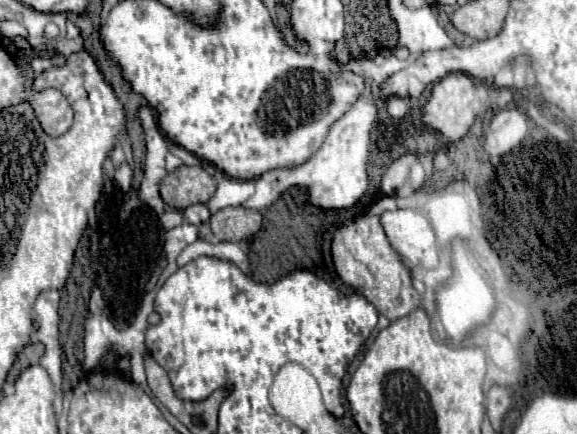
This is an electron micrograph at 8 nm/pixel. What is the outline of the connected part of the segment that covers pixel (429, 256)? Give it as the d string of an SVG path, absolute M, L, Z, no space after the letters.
M393 210L381 214L381 226L395 252L415 266L437 268L437 238L429 220L415 210Z

